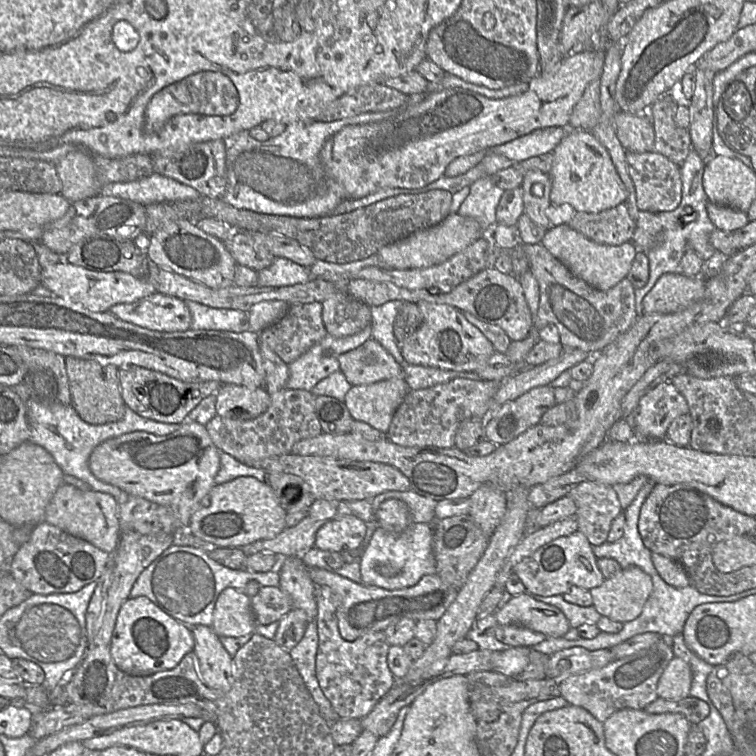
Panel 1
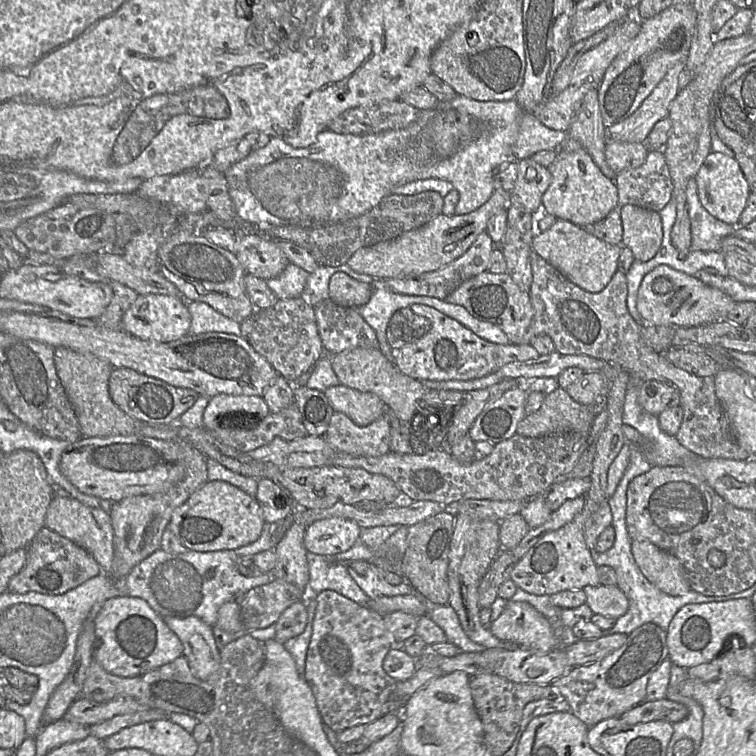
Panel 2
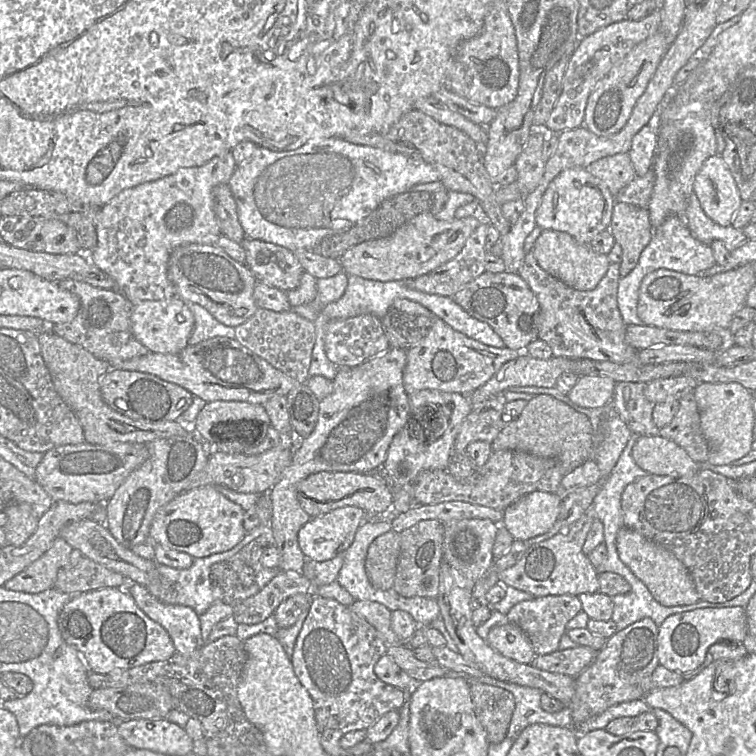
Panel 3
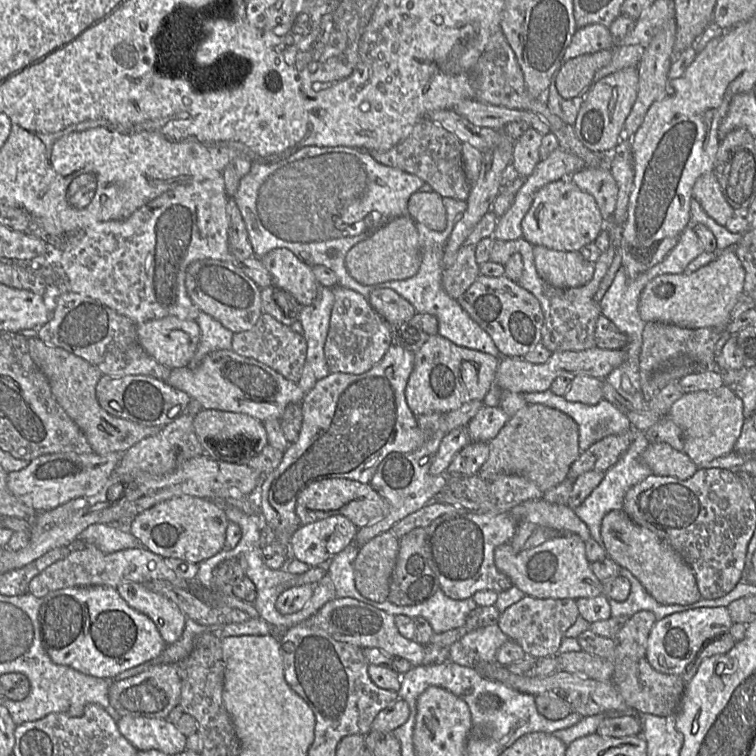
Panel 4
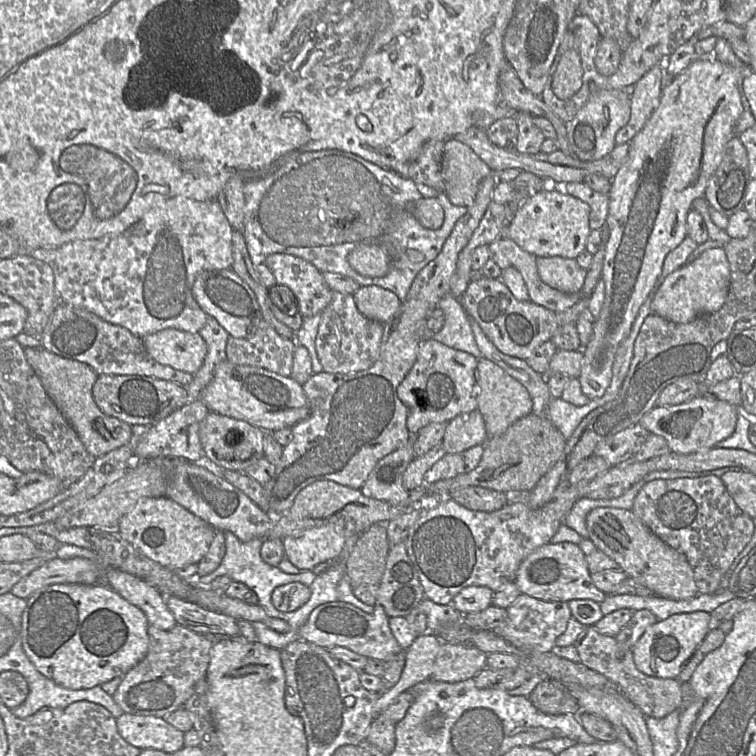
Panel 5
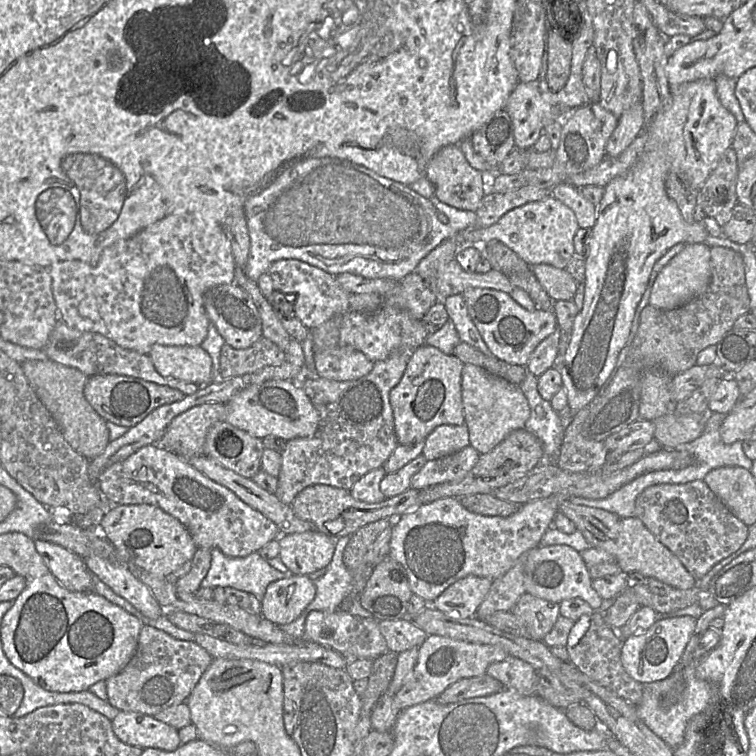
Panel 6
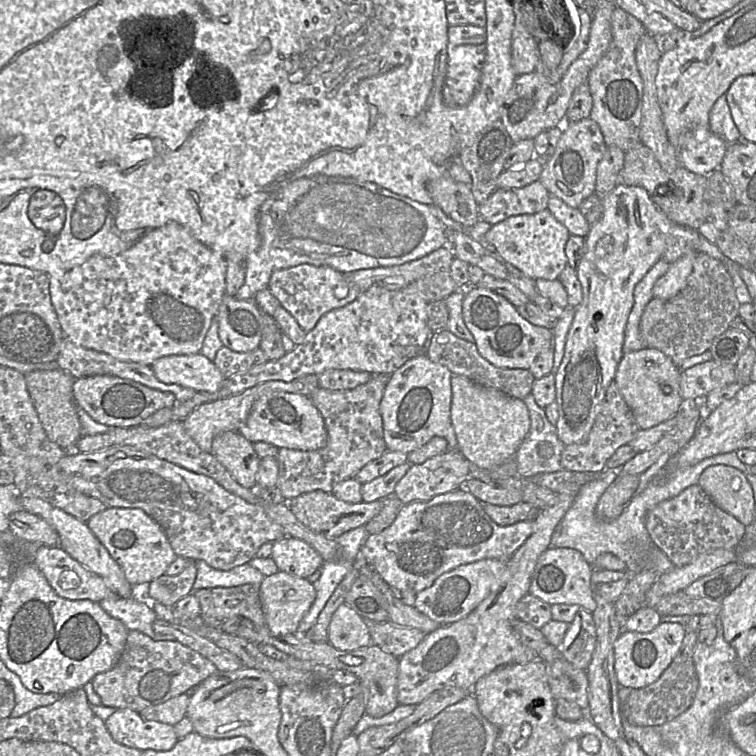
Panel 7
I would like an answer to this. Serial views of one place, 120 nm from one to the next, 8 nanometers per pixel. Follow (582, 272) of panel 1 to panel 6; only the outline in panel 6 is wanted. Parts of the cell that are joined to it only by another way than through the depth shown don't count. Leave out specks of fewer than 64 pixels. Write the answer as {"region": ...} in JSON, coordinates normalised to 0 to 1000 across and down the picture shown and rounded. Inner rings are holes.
{"region":[[[710,349],[702,353],[730,397],[758,397],[765,376],[749,356],[735,354],[726,349]]]}

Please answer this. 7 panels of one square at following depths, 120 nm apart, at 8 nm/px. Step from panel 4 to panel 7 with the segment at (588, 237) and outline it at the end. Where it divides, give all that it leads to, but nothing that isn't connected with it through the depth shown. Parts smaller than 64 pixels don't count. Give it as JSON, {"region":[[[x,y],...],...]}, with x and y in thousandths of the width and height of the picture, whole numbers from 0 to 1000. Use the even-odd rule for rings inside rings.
{"region":[[[722,275],[706,283],[675,286],[651,298],[639,315],[672,348],[681,352],[697,366],[734,370],[750,352],[747,324],[754,313],[751,303]]]}

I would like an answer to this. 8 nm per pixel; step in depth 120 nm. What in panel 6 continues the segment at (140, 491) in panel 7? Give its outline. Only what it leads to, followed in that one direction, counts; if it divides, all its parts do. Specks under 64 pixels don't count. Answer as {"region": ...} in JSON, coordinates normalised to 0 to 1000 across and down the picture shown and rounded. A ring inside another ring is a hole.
{"region":[[[208,586],[189,590],[165,608],[142,618],[131,630],[127,642],[147,668],[197,667],[210,671],[247,698],[262,725],[288,725],[303,737],[325,737],[370,709],[370,702],[361,689],[321,664],[304,647],[262,623],[245,606]]]}

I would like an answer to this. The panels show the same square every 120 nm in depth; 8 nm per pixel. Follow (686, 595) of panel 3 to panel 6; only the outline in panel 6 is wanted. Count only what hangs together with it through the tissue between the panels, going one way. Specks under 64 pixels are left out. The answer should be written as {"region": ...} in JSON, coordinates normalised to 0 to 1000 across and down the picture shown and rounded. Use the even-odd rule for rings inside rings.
{"region":[[[746,663],[739,677],[749,681],[762,696],[774,713],[786,725],[800,728],[812,737],[812,742],[836,763],[864,763],[889,776],[909,780],[922,774],[922,767],[906,751],[897,737],[890,733],[880,721],[877,721],[848,690],[843,684],[823,685],[812,679],[798,673],[782,672],[770,668],[761,668],[755,663]]]}

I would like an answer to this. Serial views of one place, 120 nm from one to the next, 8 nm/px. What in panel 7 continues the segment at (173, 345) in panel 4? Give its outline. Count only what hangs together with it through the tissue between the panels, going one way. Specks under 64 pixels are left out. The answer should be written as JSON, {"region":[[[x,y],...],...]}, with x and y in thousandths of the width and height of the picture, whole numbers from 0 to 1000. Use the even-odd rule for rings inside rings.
{"region":[[[265,466],[209,474],[201,480],[201,488],[210,504],[235,508],[261,519],[283,520],[296,504],[290,488]]]}

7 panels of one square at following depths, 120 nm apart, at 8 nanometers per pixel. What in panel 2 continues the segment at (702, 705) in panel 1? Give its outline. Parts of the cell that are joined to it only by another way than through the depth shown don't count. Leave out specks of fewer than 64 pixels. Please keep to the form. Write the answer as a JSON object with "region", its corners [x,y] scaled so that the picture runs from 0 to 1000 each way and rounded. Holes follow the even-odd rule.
{"region":[[[884,923],[857,927],[824,943],[820,950],[828,958],[841,959],[861,954],[893,956],[907,950],[911,938],[907,933]]]}

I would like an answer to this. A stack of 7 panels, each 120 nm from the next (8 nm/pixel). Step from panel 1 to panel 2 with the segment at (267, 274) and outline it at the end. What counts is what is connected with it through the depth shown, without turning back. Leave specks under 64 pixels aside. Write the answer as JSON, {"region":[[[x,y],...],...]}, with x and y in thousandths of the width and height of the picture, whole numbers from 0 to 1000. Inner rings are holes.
{"region":[[[384,347],[370,364],[352,370],[352,376],[368,396],[389,396],[403,384],[407,365],[407,360]]]}

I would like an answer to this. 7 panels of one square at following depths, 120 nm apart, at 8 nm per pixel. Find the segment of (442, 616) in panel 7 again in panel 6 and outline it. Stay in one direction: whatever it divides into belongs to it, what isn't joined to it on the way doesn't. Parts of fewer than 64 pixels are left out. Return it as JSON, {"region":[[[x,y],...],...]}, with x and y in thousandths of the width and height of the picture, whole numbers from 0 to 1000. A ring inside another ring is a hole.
{"region":[[[632,762],[614,763],[587,780],[569,802],[602,817],[628,816],[652,767]]]}

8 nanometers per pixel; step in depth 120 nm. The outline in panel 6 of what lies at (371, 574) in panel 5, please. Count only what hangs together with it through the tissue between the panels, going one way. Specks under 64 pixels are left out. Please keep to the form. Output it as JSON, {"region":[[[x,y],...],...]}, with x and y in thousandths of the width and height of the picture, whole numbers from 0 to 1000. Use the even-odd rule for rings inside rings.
{"region":[[[507,685],[474,700],[463,710],[454,733],[458,751],[466,761],[466,783],[476,786],[496,749],[484,745],[484,734],[500,709],[516,694],[520,685]]]}

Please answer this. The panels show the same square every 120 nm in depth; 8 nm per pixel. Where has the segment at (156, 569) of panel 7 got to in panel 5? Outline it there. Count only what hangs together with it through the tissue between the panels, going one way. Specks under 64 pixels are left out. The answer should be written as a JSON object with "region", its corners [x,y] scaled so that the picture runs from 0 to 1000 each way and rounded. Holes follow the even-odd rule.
{"region":[[[220,656],[185,660],[160,685],[153,701],[196,738],[228,754],[247,746],[262,746],[275,730],[286,705],[270,688]]]}

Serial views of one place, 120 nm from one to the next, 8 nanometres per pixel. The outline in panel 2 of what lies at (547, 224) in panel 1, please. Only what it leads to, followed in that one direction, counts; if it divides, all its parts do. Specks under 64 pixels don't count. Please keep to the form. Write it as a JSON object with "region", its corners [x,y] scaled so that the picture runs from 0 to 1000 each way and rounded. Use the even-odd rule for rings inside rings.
{"region":[[[702,209],[685,214],[685,233],[675,254],[676,269],[693,274],[704,284],[717,278],[717,259],[729,242],[728,222],[718,221]]]}

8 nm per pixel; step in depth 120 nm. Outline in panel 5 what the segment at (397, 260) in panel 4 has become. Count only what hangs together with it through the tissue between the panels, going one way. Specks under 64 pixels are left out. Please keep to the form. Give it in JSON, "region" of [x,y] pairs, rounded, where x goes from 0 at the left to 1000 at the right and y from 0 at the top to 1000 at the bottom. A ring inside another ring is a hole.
{"region":[[[483,320],[471,325],[460,337],[463,352],[487,366],[509,365],[517,343],[509,324],[501,320]]]}

